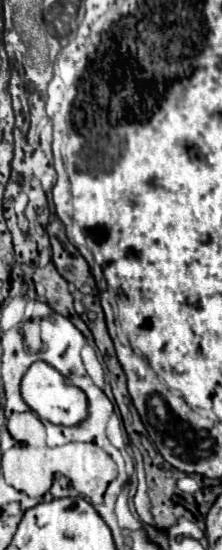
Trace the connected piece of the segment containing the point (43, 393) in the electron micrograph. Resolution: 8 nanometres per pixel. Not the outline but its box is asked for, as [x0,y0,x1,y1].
[22,361,88,425]

